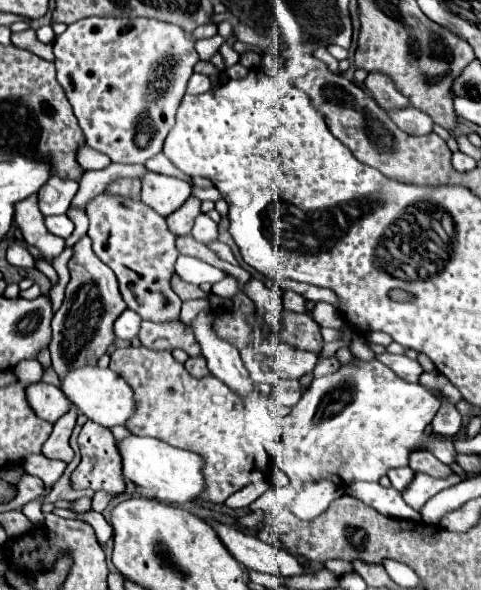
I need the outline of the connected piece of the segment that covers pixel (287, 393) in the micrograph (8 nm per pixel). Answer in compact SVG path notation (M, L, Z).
M277 380L273 384L273 394L275 400L279 400L283 406L295 406L301 398L301 386L299 380Z

